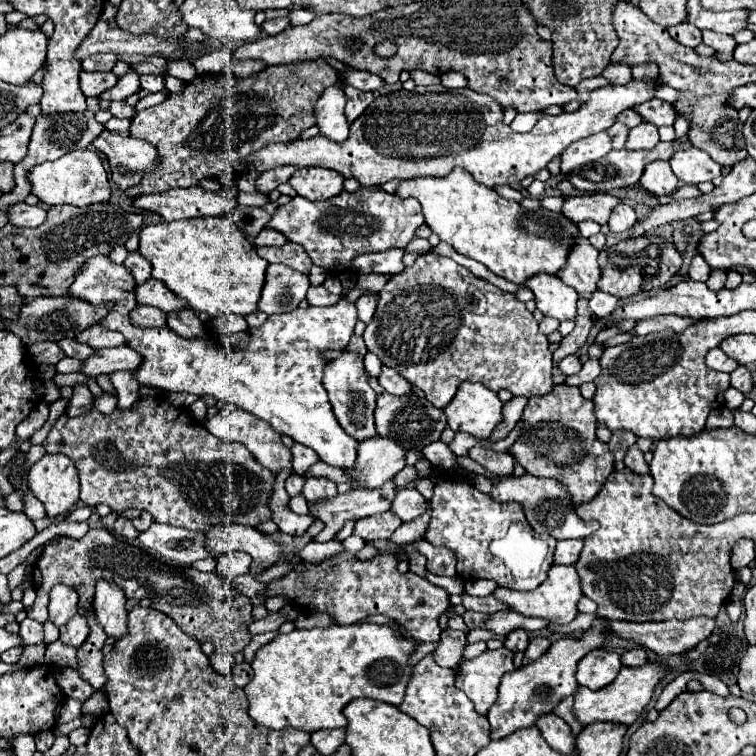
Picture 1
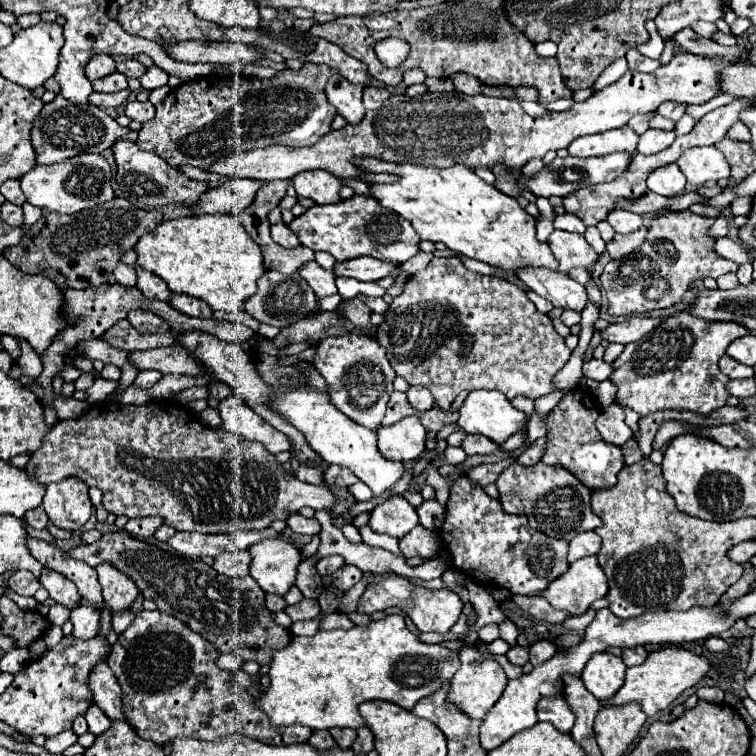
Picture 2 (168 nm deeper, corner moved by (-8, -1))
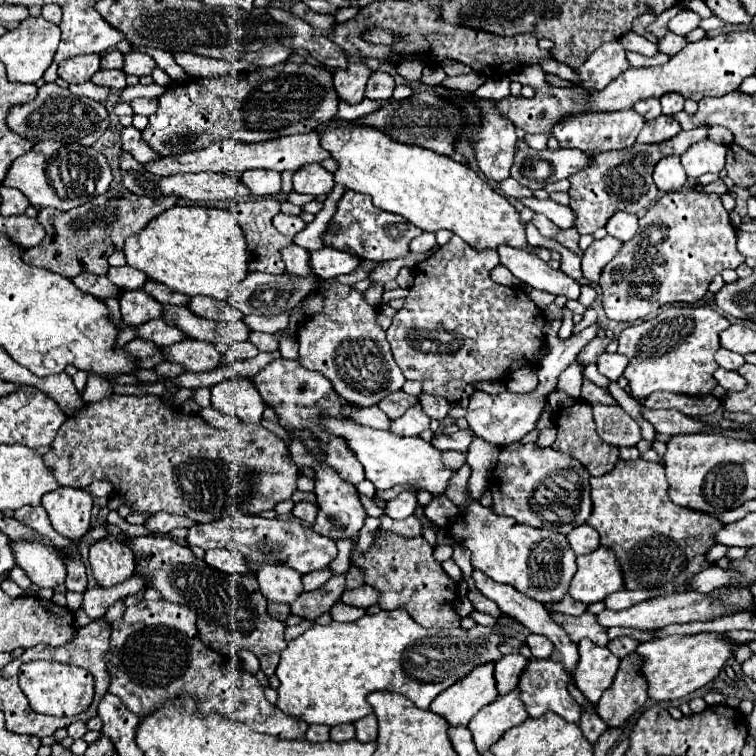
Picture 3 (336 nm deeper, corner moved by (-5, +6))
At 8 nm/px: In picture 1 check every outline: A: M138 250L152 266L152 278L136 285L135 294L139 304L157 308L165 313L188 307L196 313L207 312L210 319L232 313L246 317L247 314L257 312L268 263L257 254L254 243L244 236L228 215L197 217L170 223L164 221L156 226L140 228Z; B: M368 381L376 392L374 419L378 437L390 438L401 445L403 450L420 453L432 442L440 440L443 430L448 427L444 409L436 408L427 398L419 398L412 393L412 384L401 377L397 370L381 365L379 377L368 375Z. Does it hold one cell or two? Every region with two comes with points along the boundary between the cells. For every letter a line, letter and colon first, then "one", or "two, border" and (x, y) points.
A: two, border (152, 278), (154, 277), (166, 285), (188, 306)
B: two, border (378, 377), (378, 382), (394, 395), (402, 396), (406, 393), (411, 393)

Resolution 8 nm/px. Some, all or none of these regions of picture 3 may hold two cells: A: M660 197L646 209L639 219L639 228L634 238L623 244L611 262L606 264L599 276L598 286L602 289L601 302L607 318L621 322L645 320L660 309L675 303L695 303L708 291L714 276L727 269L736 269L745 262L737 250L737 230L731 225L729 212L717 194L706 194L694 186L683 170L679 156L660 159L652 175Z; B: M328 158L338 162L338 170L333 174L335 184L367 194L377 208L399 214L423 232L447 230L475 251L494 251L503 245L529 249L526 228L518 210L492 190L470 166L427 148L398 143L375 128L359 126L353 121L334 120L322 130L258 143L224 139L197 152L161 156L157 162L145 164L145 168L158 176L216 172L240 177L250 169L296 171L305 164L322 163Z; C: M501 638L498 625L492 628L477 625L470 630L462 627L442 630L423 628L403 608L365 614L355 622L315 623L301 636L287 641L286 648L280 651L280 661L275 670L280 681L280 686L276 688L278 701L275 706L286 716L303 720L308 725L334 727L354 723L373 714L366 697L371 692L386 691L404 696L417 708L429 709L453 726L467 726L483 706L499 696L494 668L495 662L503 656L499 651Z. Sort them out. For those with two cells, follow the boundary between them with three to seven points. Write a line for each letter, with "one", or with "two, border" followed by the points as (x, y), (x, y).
A: two, border (689, 184), (687, 183), (679, 189), (665, 191), (660, 194)
B: two, border (321, 130), (320, 143), (329, 151), (331, 157)
C: two, border (494, 662), (485, 661), (473, 667), (454, 683), (446, 687), (429, 704), (429, 708)

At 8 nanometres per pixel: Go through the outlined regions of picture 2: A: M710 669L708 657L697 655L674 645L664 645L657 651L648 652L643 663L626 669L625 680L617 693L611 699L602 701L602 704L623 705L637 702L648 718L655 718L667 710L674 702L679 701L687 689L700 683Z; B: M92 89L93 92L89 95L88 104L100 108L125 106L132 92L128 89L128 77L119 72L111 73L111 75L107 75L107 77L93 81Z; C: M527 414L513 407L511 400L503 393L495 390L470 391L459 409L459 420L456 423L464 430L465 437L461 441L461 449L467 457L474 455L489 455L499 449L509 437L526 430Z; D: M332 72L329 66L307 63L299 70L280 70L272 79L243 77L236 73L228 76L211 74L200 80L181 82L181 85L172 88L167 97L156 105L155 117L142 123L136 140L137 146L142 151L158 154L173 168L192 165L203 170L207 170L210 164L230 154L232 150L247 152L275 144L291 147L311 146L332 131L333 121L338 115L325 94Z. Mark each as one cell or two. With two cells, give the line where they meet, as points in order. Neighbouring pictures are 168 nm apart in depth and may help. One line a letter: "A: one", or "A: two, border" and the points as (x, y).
A: one
B: two, border (127, 88), (115, 92), (93, 90)
C: two, border (466, 434), (482, 434), (498, 445)
D: one

